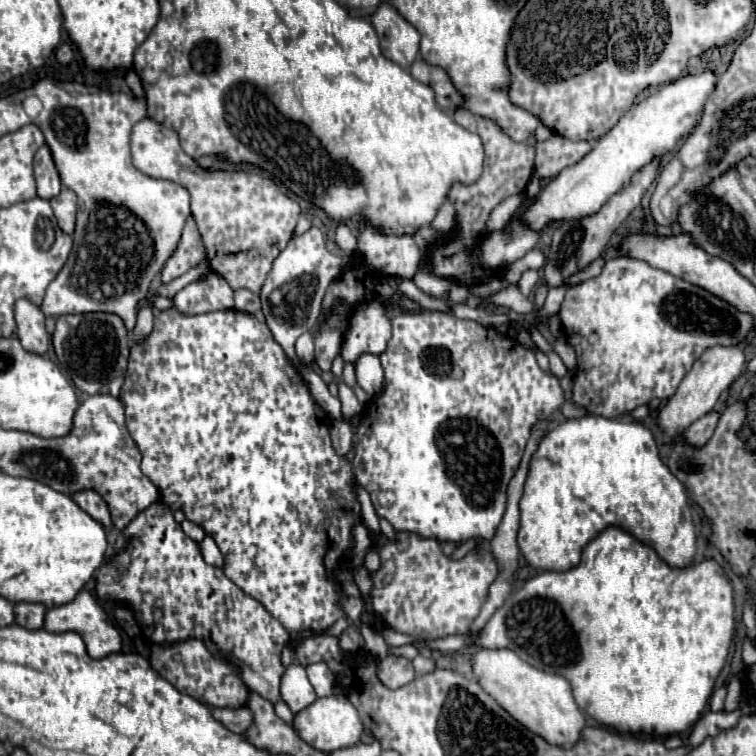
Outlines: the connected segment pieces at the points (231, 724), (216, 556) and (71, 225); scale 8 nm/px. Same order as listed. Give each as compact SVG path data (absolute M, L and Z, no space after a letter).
M239 707L239 709L211 709L213 719L217 719L219 723L223 723L229 731L233 733L243 733L251 723L253 723L253 715L247 707Z
M205 537L201 543L201 551L203 551L203 559L213 565L213 567L223 567L223 555L217 547L217 543L213 543L213 539Z
M61 189L57 197L51 199L51 207L55 211L57 223L65 233L75 231L75 213L77 213L77 195L71 189Z

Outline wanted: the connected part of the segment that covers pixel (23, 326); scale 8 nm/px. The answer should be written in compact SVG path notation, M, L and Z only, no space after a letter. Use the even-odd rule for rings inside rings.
M19 299L15 303L15 321L17 321L17 337L25 351L45 355L49 349L49 335L45 331L45 315L43 311L29 303L27 299Z

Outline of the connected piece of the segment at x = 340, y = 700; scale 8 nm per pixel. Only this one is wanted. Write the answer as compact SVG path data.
M331 695L331 697L323 697L323 699L313 701L311 705L301 709L299 713L295 713L293 727L305 743L309 743L313 749L325 751L325 753L359 743L359 737L363 733L361 717L357 715L357 709L353 707L353 703L345 695Z

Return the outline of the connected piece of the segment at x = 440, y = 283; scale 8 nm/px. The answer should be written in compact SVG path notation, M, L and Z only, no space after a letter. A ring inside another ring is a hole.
M417 271L417 275L413 277L413 281L417 283L417 287L421 291L425 291L427 295L433 295L433 297L445 297L447 291L449 291L449 281L445 279L437 279L437 277L431 277L431 275L425 275L421 271Z

